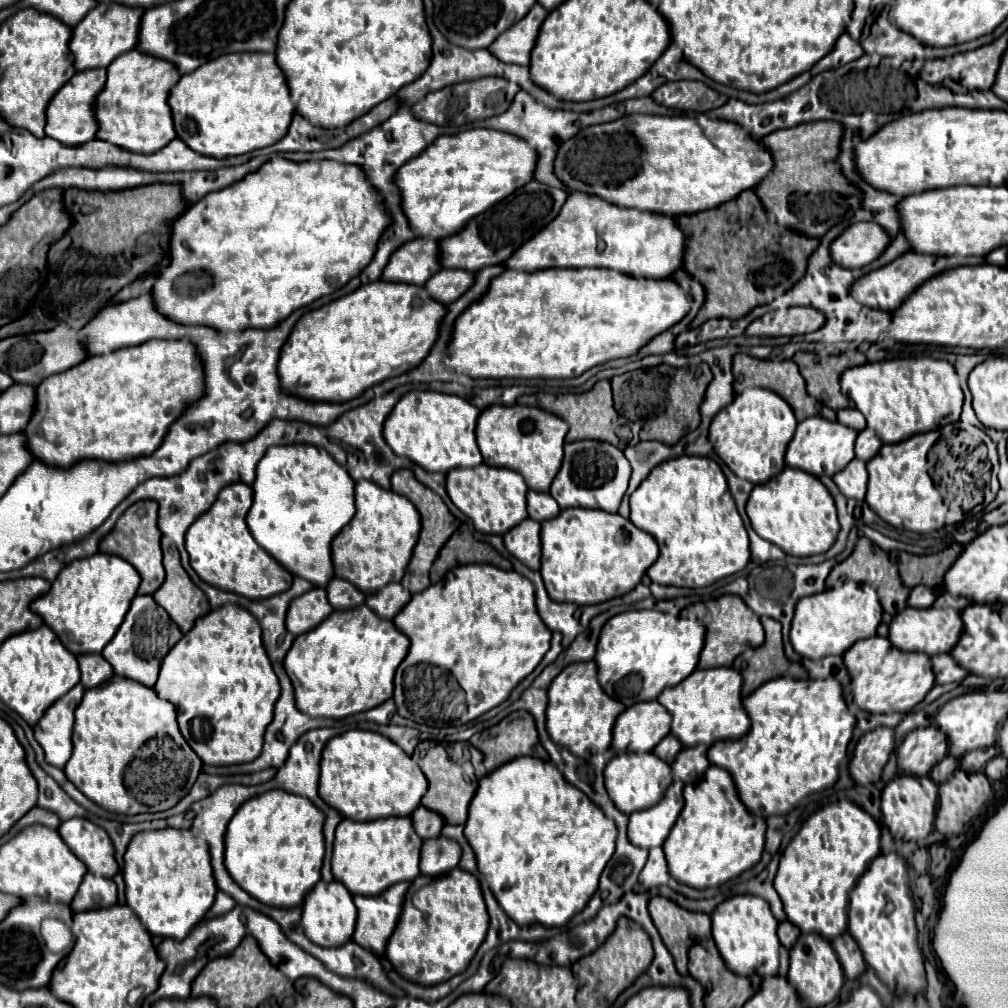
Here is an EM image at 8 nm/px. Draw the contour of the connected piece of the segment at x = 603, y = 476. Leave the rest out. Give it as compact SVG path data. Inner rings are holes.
M580 440L564 446L564 462L556 474L550 494L560 508L596 508L604 512L618 512L618 506L626 494L632 468L624 452L608 442Z

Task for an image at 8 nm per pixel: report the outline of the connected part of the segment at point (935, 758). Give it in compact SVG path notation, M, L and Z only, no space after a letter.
M938 726L916 728L898 748L898 770L912 776L926 776L948 754L948 738Z

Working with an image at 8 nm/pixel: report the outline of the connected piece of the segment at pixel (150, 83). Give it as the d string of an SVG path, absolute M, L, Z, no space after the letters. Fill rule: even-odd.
M136 48L118 56L108 66L106 86L96 100L96 118L100 126L96 138L140 154L152 154L166 146L176 138L168 96L180 76L182 74L176 74L172 62L162 62L162 58L148 56Z

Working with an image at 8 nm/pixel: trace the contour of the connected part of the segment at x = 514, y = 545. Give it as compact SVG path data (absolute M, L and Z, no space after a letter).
M526 518L508 534L504 534L504 546L510 554L522 560L528 568L540 568L540 524Z

